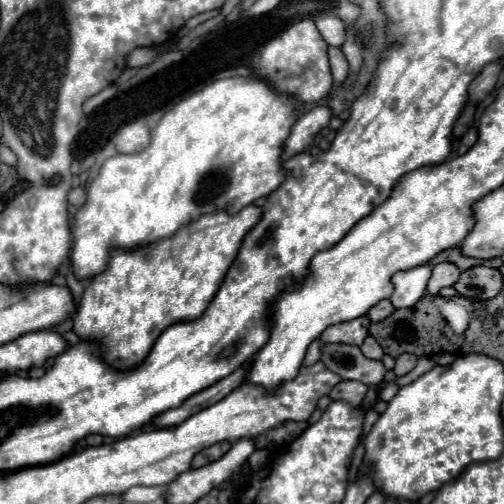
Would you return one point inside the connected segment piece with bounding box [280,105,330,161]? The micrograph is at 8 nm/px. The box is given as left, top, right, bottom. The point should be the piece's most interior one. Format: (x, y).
(303, 131)

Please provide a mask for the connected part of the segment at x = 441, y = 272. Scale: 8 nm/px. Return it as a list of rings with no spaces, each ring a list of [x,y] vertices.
[[[452,263],[434,265],[434,267],[432,267],[432,277],[430,277],[428,287],[426,287],[428,295],[436,297],[440,289],[444,289],[444,287],[454,287],[454,283],[458,281],[458,277],[460,277],[460,269],[458,269],[456,265],[452,265]]]

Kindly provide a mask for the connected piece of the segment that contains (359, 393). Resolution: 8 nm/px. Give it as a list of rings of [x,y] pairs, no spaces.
[[[342,381],[330,391],[330,399],[332,401],[346,401],[352,407],[358,407],[362,403],[366,391],[368,391],[368,387],[360,381]]]

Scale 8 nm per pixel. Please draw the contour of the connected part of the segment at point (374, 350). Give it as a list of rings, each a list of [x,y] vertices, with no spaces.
[[[366,337],[360,349],[362,349],[362,353],[364,353],[368,359],[382,359],[382,357],[384,357],[384,351],[382,351],[382,347],[374,341],[374,337]]]

